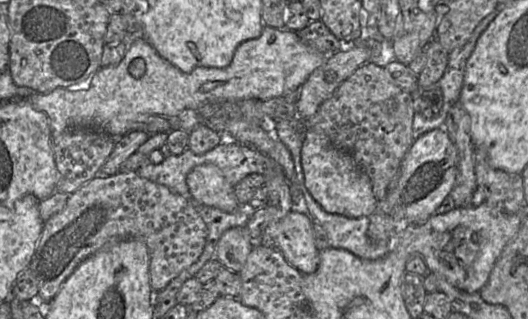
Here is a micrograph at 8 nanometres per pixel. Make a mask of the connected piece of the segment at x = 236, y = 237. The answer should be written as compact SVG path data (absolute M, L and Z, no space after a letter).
M245 226L233 227L225 231L218 240L215 258L225 268L239 273L254 245Z

